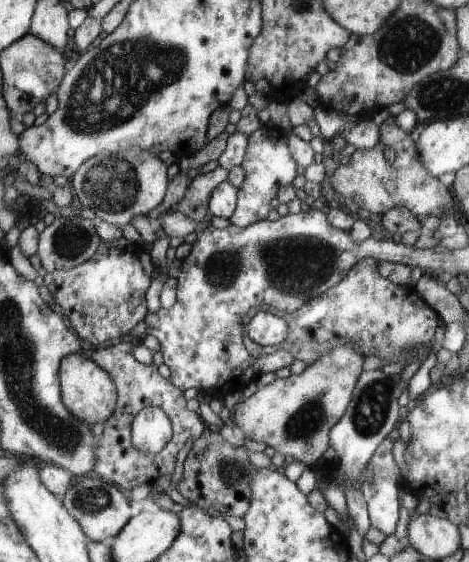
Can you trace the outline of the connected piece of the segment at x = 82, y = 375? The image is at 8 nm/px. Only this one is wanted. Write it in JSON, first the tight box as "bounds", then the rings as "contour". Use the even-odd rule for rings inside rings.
{"bounds":[59,353,116,425],"contour":[[[80,353],[68,354],[61,361],[59,373],[61,382],[62,402],[78,418],[80,422],[90,425],[98,424],[108,419],[114,413],[116,406],[116,383],[106,370],[98,366],[94,360],[86,360]]]}

